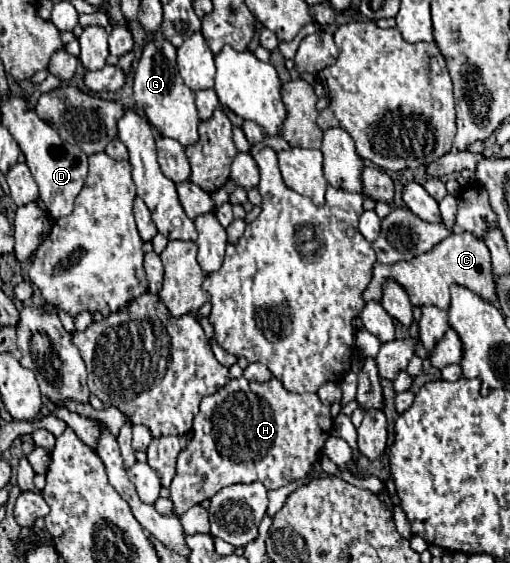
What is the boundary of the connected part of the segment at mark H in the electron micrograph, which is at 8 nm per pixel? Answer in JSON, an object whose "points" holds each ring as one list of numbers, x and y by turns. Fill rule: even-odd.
{"points":[[231,379,229,385,201,401,201,411,193,423,193,439,185,451,177,457,177,475,171,483,171,501,177,515,183,515,193,505,201,505,205,499,211,499,219,489,235,483,255,483,261,481,267,489,285,487,299,477,307,475,313,463,321,457,321,447,333,428,333,418,329,405,321,403,315,393,287,393,279,379,259,385,259,395,251,389,247,379],[221,449,233,451,233,461,229,455,223,455]]}

